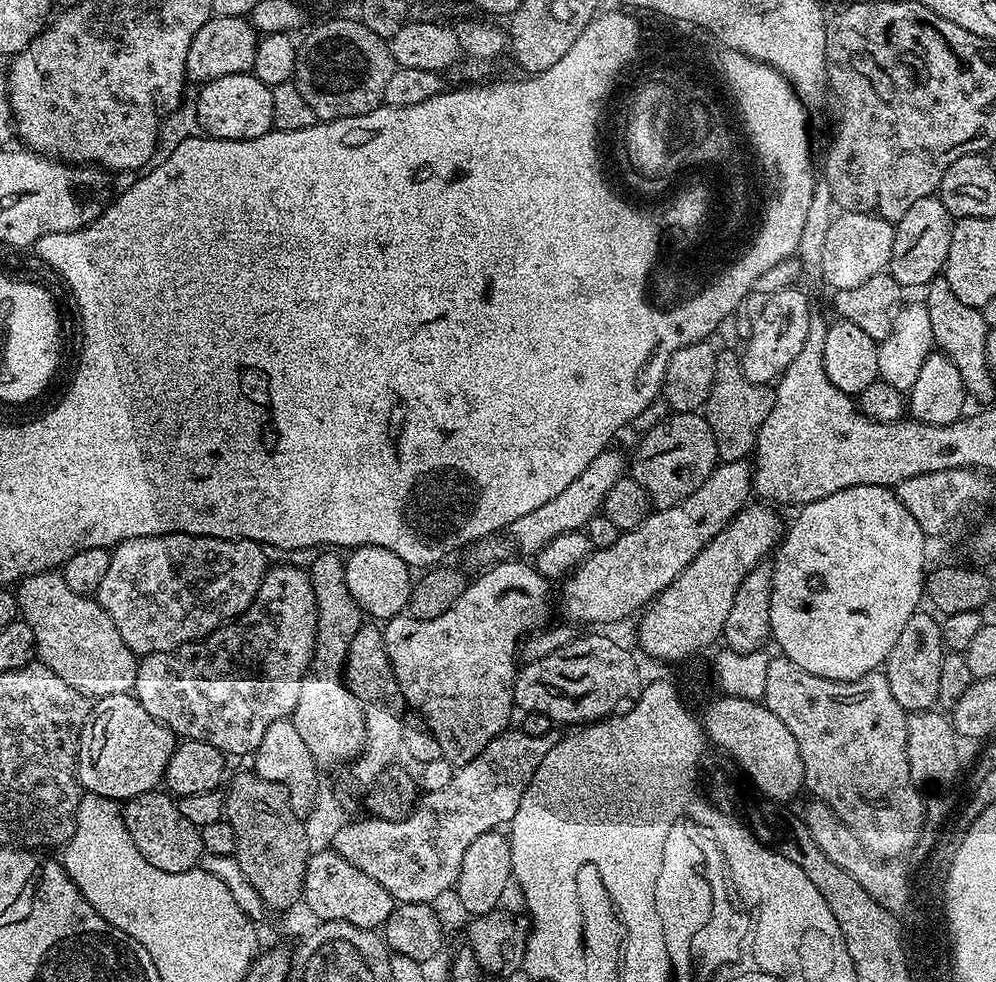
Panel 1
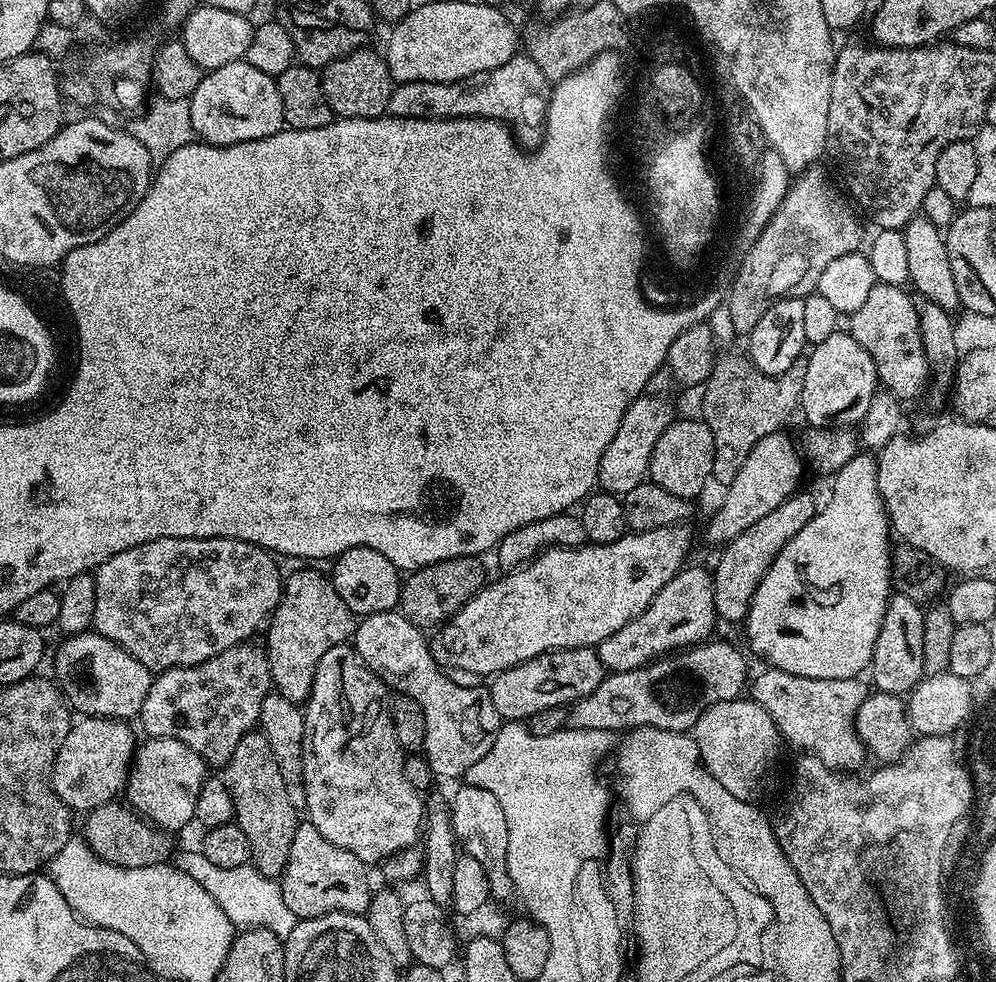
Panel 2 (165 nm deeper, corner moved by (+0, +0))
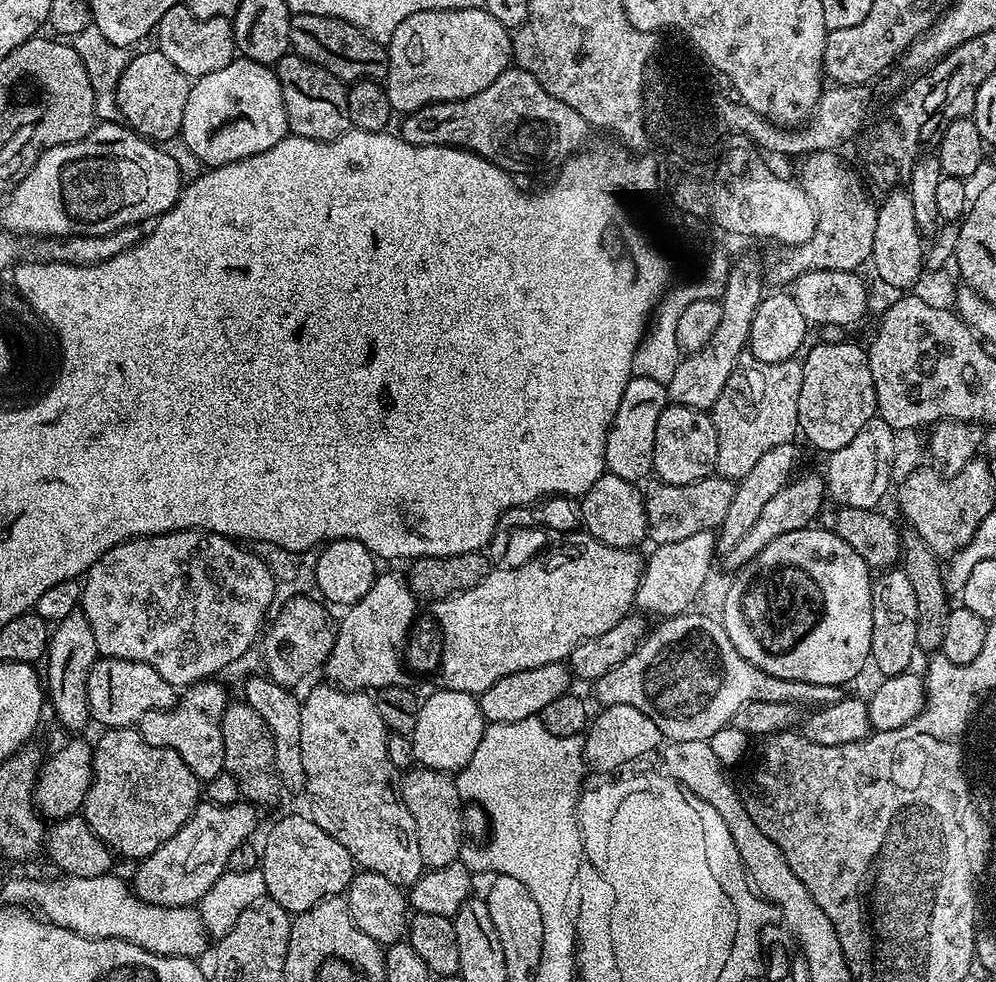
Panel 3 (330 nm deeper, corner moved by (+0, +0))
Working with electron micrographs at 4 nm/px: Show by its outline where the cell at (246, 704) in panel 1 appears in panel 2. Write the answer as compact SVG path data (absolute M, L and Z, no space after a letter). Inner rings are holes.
M256 642L235 644L230 650L222 650L222 654L214 654L214 658L201 664L159 673L152 681L150 694L146 694L146 702L142 702L138 723L148 731L149 737L174 738L197 752L205 765L223 766L227 764L230 754L234 754L234 746L238 746L244 735L259 725L262 702L271 691L272 675L267 651L261 645L259 648Z

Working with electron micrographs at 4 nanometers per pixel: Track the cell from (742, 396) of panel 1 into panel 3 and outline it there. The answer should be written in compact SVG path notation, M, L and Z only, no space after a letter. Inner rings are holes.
M748 358L726 378L718 402L710 409L718 434L715 475L739 482L761 460L766 450L787 444L798 432L798 394L802 394L803 363L793 358L786 362L763 364Z

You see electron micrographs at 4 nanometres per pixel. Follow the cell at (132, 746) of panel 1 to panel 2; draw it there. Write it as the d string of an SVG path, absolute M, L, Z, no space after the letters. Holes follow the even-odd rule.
M84 716L73 723L66 734L66 742L62 742L62 750L58 750L58 758L52 771L52 788L73 813L87 814L98 806L111 804L119 797L116 796L119 792L121 795L125 791L138 747L138 739L136 740L135 734L132 733L132 726L123 720L111 720L105 716Z

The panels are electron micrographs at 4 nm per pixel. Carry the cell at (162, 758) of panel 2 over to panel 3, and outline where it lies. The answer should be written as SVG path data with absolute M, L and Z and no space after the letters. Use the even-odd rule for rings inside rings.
M135 727L110 728L101 731L100 741L95 741L92 750L92 781L84 799L82 815L84 820L106 844L117 853L129 856L133 862L139 862L158 846L162 846L184 823L192 817L202 800L202 782L182 762L180 755L169 748L150 746L141 738Z

